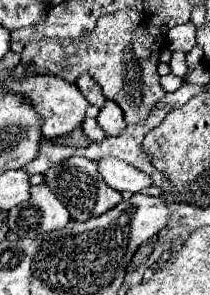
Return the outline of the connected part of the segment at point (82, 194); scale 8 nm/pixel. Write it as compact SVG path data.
M84 157L68 159L66 163L52 167L44 177L46 177L46 185L68 207L70 217L74 221L88 221L90 217L104 215L106 211L110 211L110 207L116 207L122 201L122 195L104 183L102 175L98 173L98 165L90 159L84 159Z

